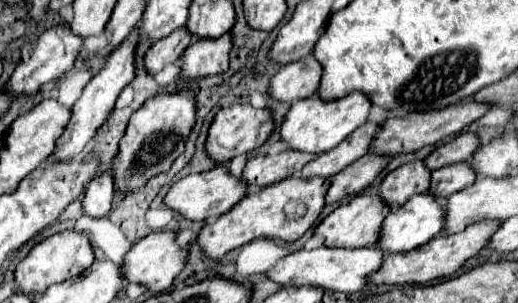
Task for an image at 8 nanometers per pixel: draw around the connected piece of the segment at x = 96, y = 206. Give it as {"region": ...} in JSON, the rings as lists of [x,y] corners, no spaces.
{"region":[[[111,170],[99,174],[85,190],[83,198],[83,210],[87,216],[101,218],[111,210],[111,200],[115,194],[115,180]]]}

